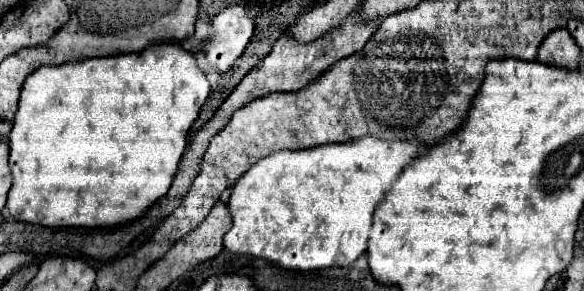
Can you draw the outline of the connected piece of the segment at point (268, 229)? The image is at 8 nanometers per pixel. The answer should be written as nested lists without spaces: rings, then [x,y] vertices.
[[[361,137],[351,145],[321,145],[319,149],[279,151],[257,161],[233,187],[229,197],[231,229],[223,247],[229,253],[253,255],[273,267],[287,271],[313,271],[323,267],[347,267],[367,249],[367,233],[375,205],[403,171],[403,165],[427,151],[425,145],[409,145],[409,141],[383,141]]]

